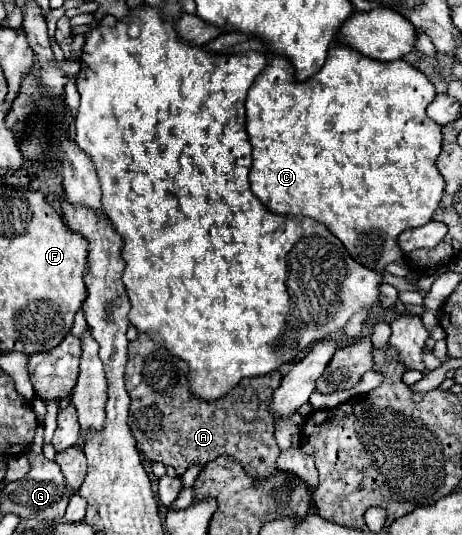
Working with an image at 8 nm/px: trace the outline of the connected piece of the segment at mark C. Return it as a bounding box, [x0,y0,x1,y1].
[246,46,444,272]

